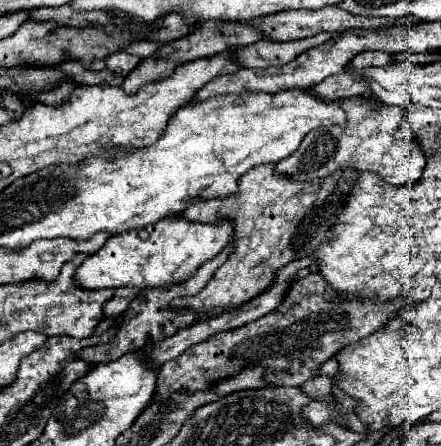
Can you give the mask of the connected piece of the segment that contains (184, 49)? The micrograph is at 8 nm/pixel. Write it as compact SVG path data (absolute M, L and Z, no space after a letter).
M202 23L202 27L194 29L190 35L182 37L182 39L176 39L172 43L166 43L162 47L158 47L158 51L148 57L148 59L142 59L140 65L124 79L124 83L120 85L124 89L124 93L128 95L134 95L138 89L142 89L144 85L148 83L156 83L156 81L162 81L162 79L168 79L174 69L182 63L188 63L188 61L194 61L194 59L202 59L202 57L214 57L226 49L236 49L236 47L244 47L244 45L250 45L254 41L260 41L262 35L246 25L246 23Z

